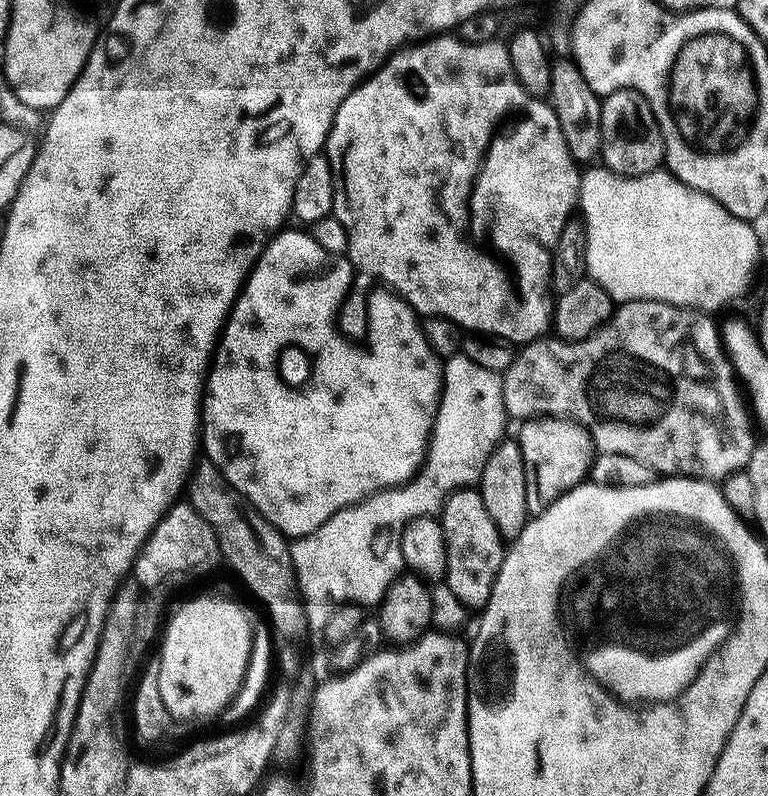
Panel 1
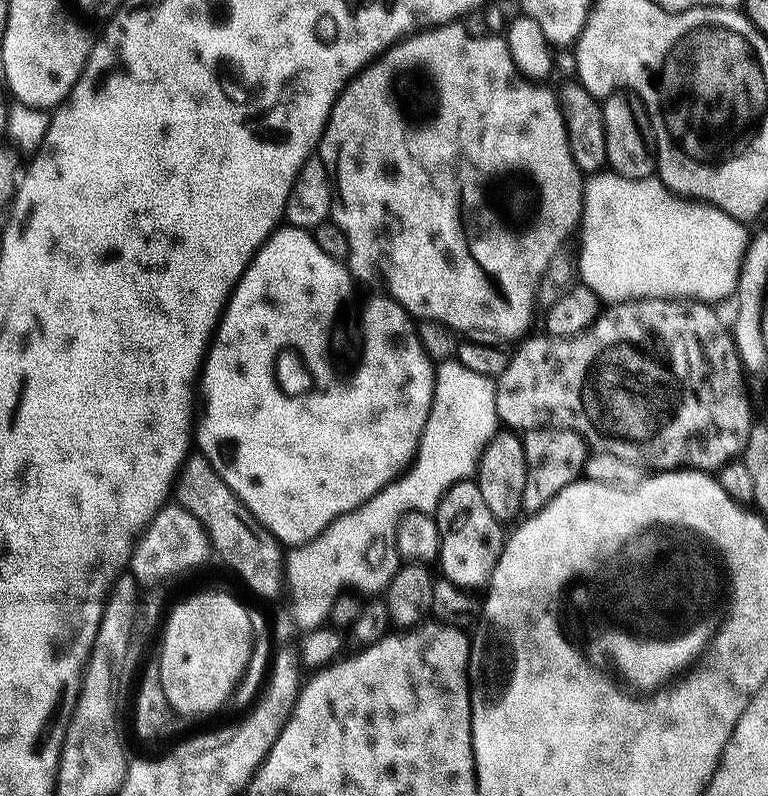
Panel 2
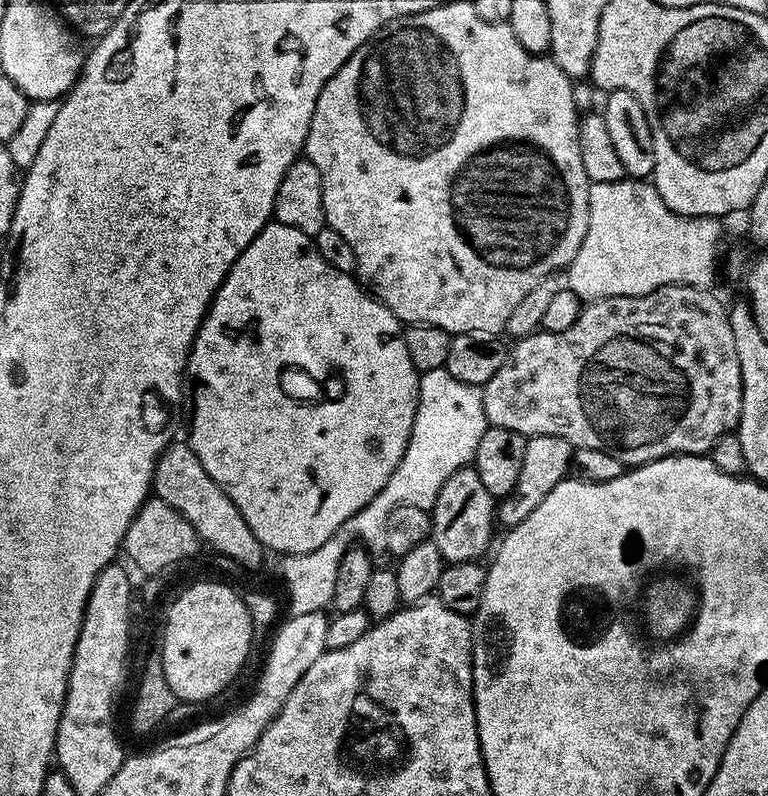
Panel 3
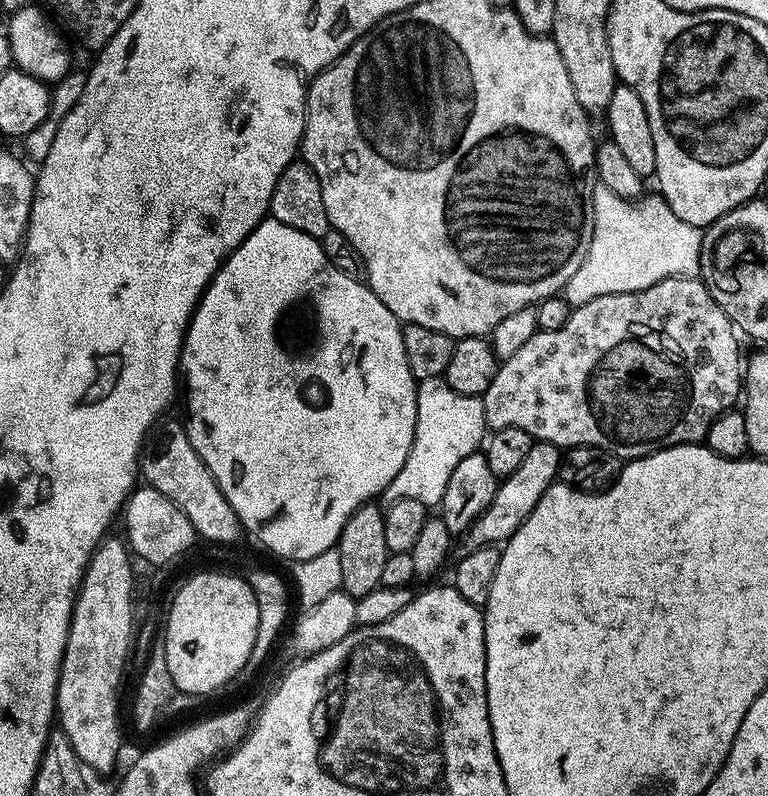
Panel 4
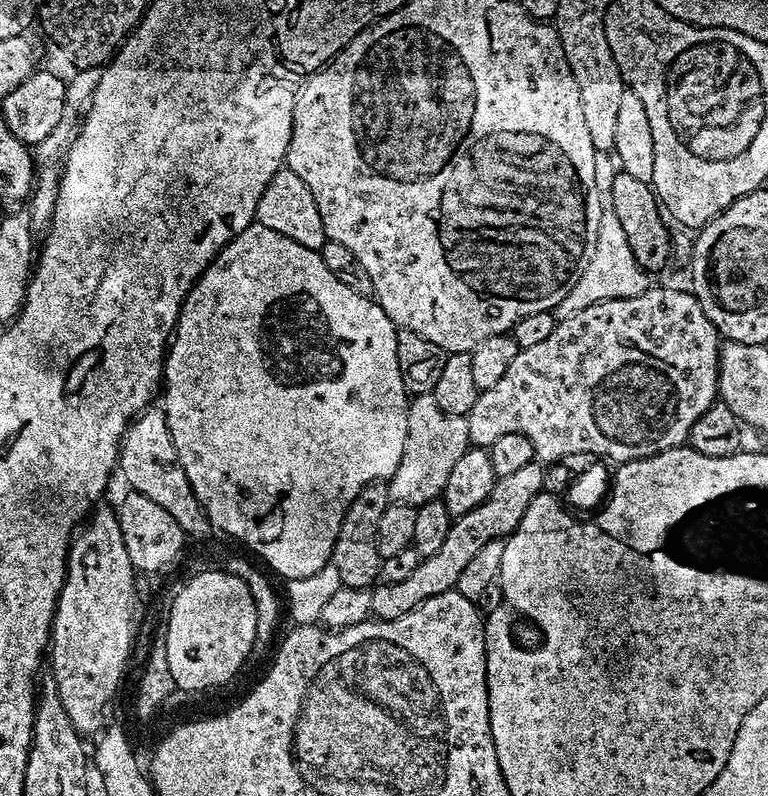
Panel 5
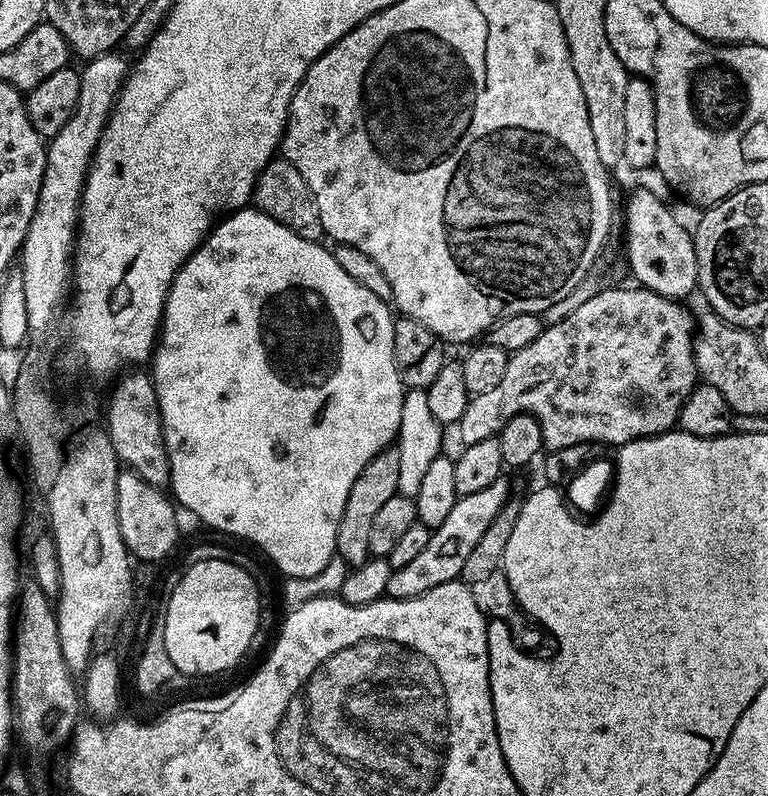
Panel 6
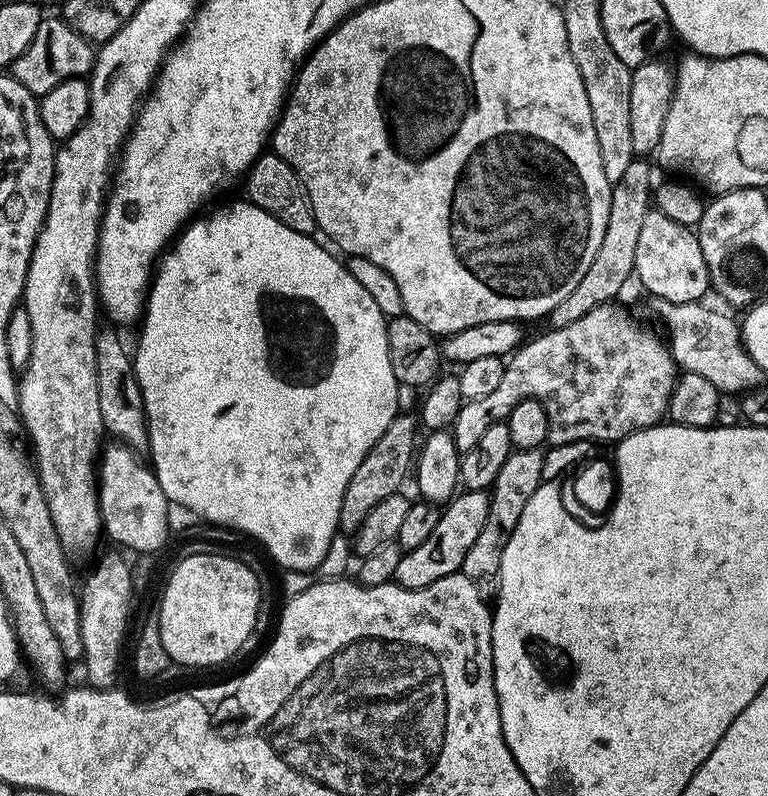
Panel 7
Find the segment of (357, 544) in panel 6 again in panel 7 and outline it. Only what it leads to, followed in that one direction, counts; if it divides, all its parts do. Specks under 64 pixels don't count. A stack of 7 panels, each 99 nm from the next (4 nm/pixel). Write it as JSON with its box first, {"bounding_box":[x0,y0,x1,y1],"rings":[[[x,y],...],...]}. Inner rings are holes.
{"bounding_box":[339,412,416,534],"rings":[[[406,412],[399,413],[394,422],[388,427],[388,432],[382,434],[382,438],[374,444],[366,458],[355,472],[350,483],[346,486],[346,493],[342,498],[342,507],[339,511],[339,529],[354,534],[359,531],[366,515],[374,510],[386,497],[397,495],[407,474],[409,477],[411,466],[416,454],[414,446],[414,434],[416,432],[416,422],[412,415]]]}

